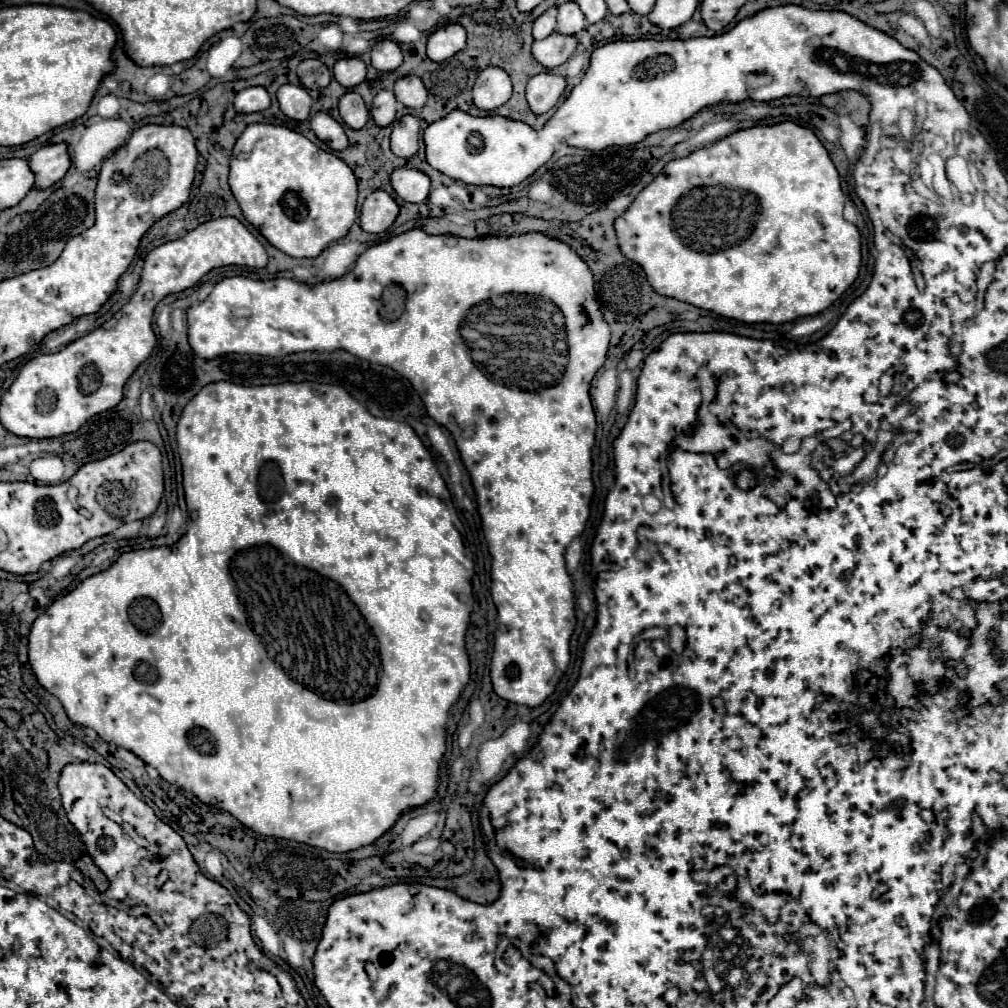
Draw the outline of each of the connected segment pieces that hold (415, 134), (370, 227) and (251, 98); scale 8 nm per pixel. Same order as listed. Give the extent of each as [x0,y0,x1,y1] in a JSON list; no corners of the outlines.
[[391,116,419,158],[359,190,399,234],[235,86,269,114]]

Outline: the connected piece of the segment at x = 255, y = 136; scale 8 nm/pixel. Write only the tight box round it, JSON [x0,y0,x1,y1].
[229,124,357,258]

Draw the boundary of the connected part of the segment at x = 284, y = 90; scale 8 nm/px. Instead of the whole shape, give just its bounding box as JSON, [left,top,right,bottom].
[277,84,313,120]

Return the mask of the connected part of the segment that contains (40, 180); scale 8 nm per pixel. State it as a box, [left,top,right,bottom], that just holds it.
[29,144,71,188]

